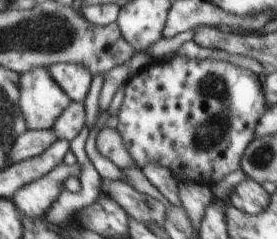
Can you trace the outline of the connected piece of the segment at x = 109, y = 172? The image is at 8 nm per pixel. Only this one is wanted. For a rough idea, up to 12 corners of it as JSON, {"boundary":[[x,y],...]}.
{"boundary":[[99,114],[96,126],[84,144],[102,179],[126,182],[126,174],[112,160],[100,154],[97,135],[110,114]]}

